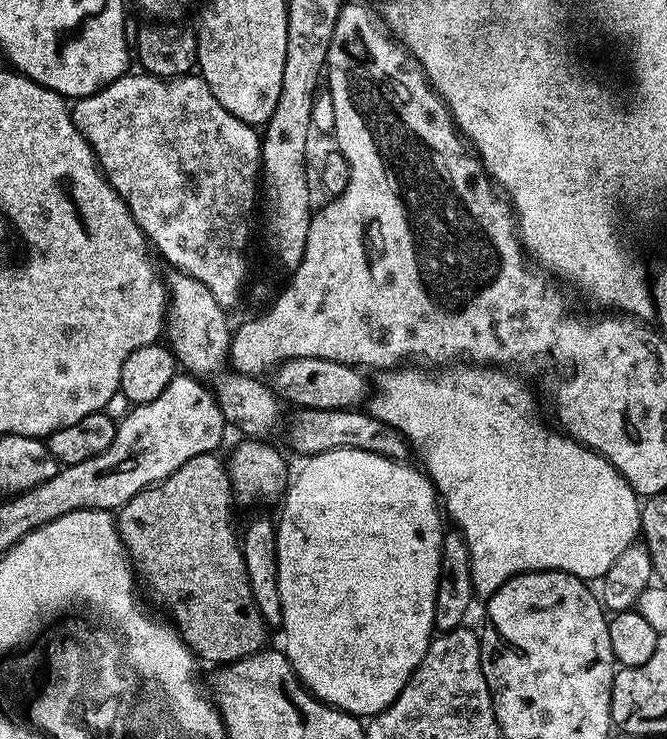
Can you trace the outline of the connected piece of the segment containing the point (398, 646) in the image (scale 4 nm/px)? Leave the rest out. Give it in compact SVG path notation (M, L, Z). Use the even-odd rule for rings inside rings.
M334 450L311 456L302 470L289 483L282 501L280 518L276 520L278 542L278 594L282 594L282 651L292 664L301 684L318 700L331 708L349 712L351 716L371 718L386 710L398 698L414 670L422 662L428 645L434 639L434 610L437 602L437 586L441 574L441 542L444 526L436 513L436 498L429 478L410 467L409 463L392 460L384 455L364 450Z

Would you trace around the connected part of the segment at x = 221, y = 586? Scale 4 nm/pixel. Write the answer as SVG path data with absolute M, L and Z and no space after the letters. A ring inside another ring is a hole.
M216 452L198 454L198 458L190 458L190 462L178 466L178 470L165 480L134 494L130 502L119 508L116 529L143 587L145 584L172 615L171 623L190 650L201 661L217 660L217 665L223 666L265 651L267 644L264 643L268 640L270 628L262 614L258 614L258 606L254 606L254 594L250 594L238 528L232 525L232 479L228 476L225 461L218 457Z

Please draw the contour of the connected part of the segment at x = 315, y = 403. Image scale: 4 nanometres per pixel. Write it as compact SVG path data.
M294 358L275 369L271 377L273 380L270 380L270 387L281 401L289 400L290 403L296 404L297 409L355 408L365 403L370 392L370 380L367 380L363 374L365 375L359 367L326 358Z

